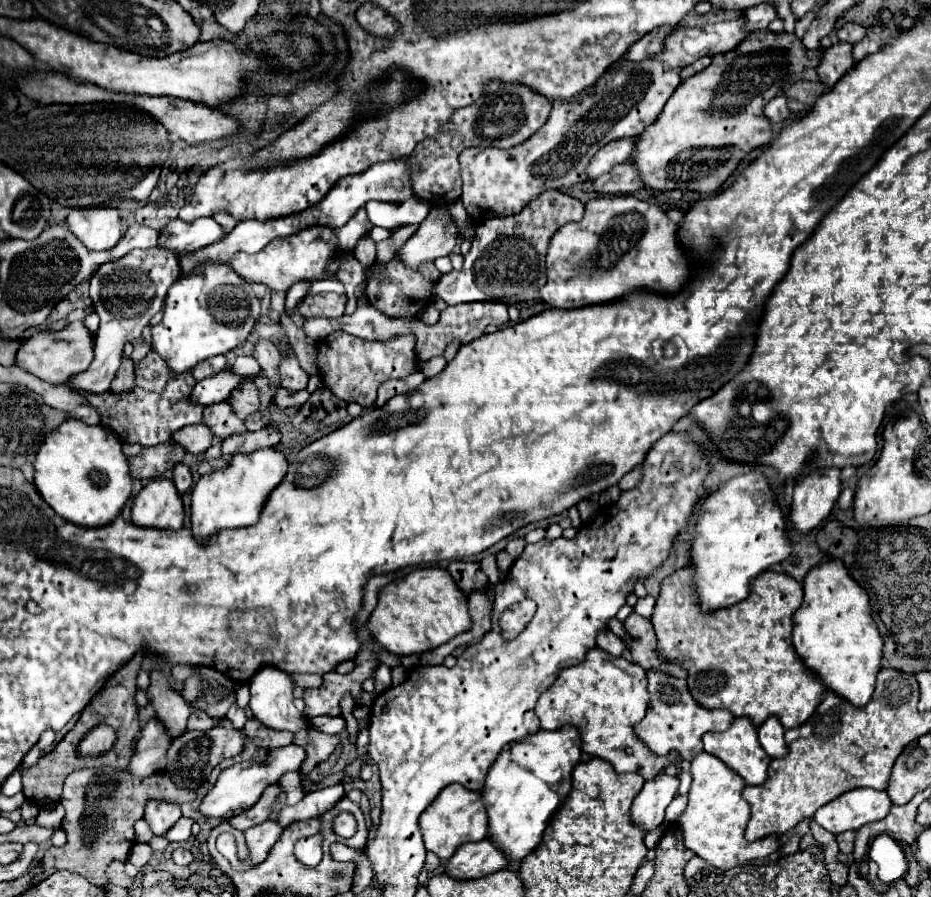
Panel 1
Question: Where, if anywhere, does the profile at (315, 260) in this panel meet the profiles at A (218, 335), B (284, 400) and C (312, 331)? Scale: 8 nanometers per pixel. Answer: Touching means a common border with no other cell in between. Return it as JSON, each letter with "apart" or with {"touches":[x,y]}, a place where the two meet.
{"A":{"touches":[237,273]},"B":"apart","C":"apart"}

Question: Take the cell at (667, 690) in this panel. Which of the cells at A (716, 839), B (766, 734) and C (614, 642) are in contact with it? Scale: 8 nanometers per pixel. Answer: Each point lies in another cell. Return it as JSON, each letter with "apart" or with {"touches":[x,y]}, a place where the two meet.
{"A":{"touches":[696,755]},"B":"apart","C":"apart"}

